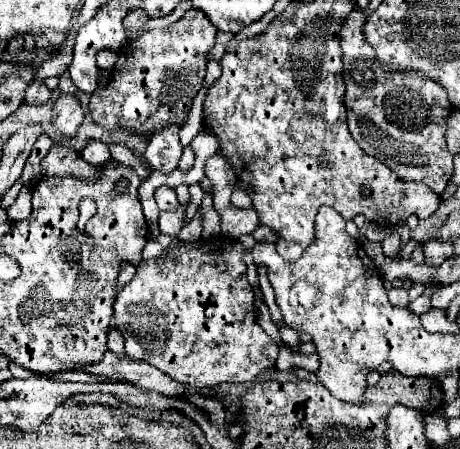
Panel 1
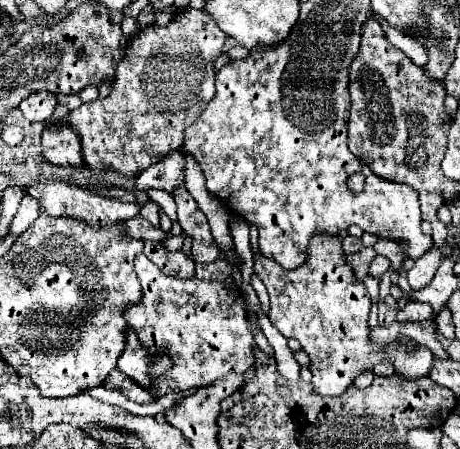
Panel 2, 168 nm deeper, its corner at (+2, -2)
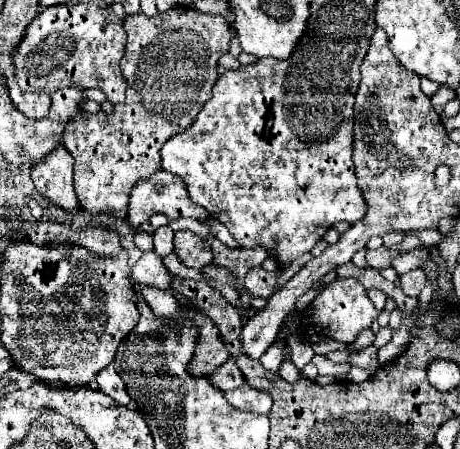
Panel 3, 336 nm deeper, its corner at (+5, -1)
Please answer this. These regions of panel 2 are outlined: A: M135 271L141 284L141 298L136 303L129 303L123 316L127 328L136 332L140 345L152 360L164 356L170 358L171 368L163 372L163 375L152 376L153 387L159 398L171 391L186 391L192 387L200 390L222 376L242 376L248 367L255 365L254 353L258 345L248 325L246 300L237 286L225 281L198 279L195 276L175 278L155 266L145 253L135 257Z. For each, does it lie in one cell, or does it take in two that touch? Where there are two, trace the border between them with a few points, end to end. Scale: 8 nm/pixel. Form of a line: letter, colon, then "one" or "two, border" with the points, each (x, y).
A: one

